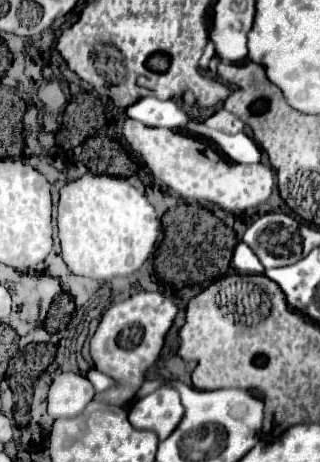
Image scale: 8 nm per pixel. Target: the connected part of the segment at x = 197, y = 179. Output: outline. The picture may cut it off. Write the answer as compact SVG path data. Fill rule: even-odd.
M128 118L124 122L124 138L132 146L132 150L136 150L144 158L144 162L148 164L152 174L158 180L162 180L170 190L174 190L176 194L180 194L184 198L192 198L192 200L198 200L198 202L208 200L212 204L218 204L226 212L240 214L240 212L246 212L250 208L256 208L256 206L264 204L270 198L270 194L272 194L274 172L268 166L264 166L264 164L236 164L236 162L224 160L222 154L218 156L218 152L216 154L208 154L206 152L206 142L200 140L198 136L186 134L182 130L150 128L150 126L142 124L142 122L136 122L136 120Z

